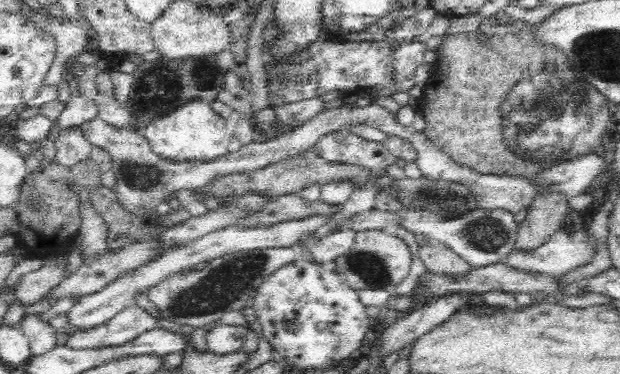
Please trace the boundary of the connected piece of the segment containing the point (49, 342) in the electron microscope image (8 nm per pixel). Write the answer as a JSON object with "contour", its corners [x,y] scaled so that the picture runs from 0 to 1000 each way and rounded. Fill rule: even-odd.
{"contour":[[[48,837],[37,850],[29,880],[47,906],[48,941],[52,941],[48,957],[74,944],[90,925],[90,885],[79,864],[68,858],[61,837]]]}

